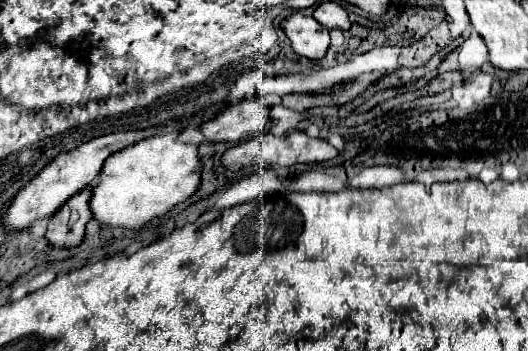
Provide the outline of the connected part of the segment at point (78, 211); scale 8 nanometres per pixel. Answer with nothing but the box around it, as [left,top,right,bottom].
[46,186,94,248]

